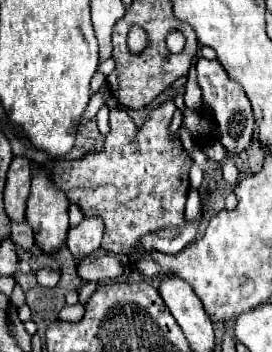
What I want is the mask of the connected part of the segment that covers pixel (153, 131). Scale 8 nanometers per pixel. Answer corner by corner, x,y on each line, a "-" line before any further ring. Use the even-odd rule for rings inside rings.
165,102
161,108
149,112
141,130
135,130
133,120
126,110
110,110
109,122
111,132
105,136
103,152
89,152
73,162
52,162
51,168
42,166
42,170
53,183
67,194
69,200
81,204
85,216
101,216
105,220
105,238
103,248
107,252
125,254
125,246
135,246
137,240
153,230
165,226
181,226
185,224
185,200
189,190
189,168
191,156
181,146
177,138
171,138
167,128
171,122
171,102

